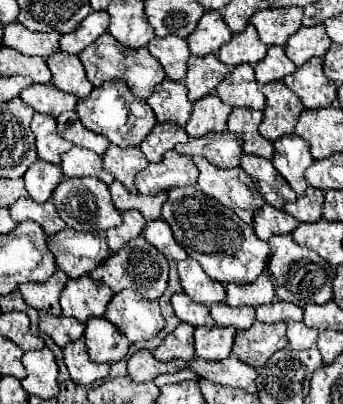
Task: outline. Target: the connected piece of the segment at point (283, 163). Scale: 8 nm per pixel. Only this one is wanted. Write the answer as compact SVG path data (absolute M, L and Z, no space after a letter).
M286 135L274 141L272 165L290 183L296 195L302 195L302 191L308 187L308 181L304 179L304 171L312 163L314 159L308 151L308 143L304 143L298 135Z

